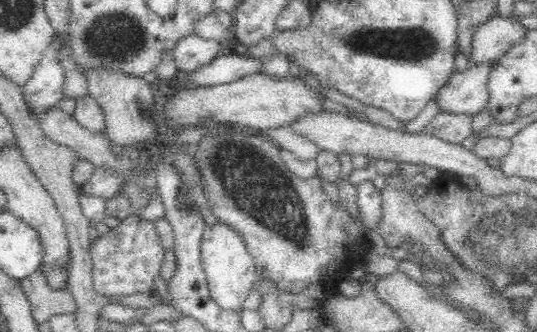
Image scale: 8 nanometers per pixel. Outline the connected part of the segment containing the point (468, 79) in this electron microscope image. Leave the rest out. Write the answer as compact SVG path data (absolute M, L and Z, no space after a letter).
M490 65L452 72L431 100L439 114L478 115L487 104L486 80Z

